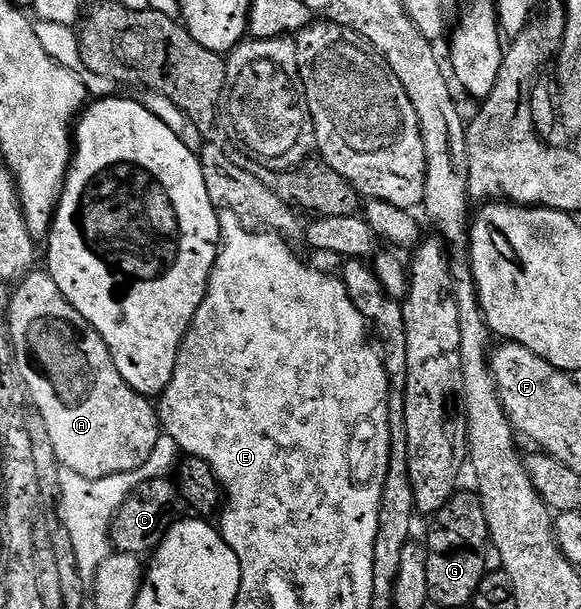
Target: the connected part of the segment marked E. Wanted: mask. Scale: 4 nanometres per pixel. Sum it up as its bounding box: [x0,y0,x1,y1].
[156,209,390,555]

